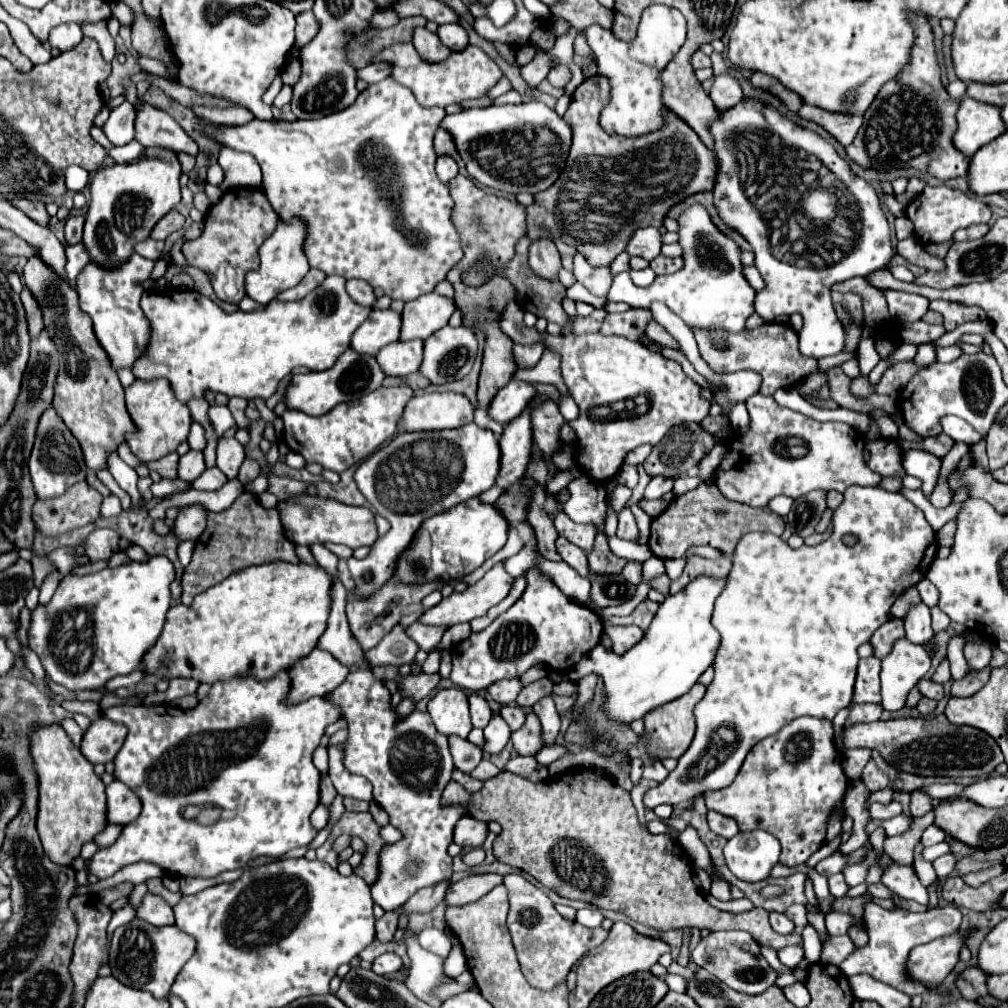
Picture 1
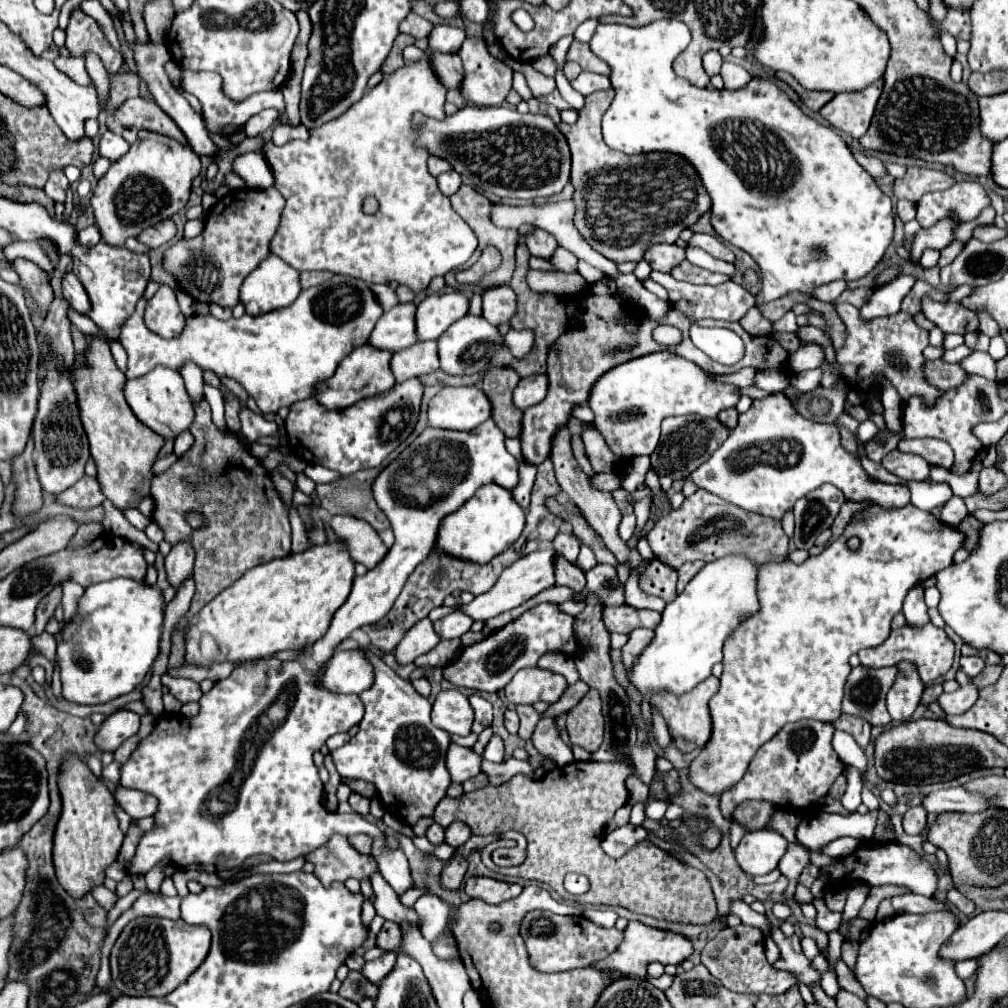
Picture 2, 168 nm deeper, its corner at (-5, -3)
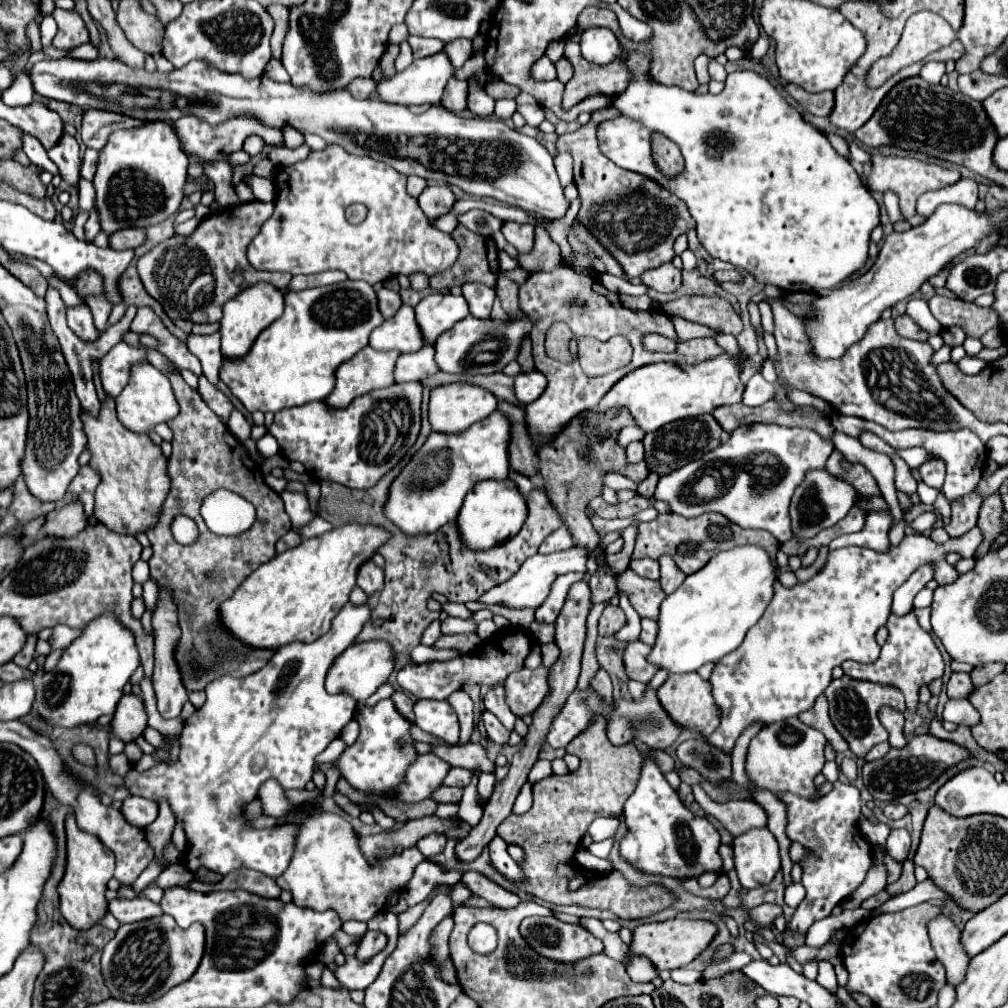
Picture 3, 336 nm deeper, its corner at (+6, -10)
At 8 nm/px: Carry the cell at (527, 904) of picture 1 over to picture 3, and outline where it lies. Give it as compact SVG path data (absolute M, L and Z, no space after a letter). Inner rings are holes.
M528 917L520 923L520 935L528 941L528 945L542 957L552 959L556 963L566 963L566 965L574 965L582 959L588 959L592 955L604 953L604 943L594 937L588 929L584 929L582 925L572 925L572 923L562 923L556 917Z

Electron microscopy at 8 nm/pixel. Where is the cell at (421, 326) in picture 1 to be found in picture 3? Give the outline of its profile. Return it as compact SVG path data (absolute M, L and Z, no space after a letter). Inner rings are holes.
M432 293L416 305L416 323L420 327L426 345L432 345L442 331L450 329L466 315L468 315L468 305L464 297Z

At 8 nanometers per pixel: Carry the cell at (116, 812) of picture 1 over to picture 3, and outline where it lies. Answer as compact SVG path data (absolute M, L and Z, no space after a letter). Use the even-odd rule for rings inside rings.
M126 797L124 803L122 803L122 809L120 813L124 815L124 819L140 829L144 829L146 825L150 825L156 815L158 815L158 805L154 801L148 801L144 797Z

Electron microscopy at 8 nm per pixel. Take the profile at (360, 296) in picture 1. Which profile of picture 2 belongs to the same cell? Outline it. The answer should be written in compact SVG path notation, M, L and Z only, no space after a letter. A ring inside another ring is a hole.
M373 284L373 286L371 286L371 290L373 290L373 292L375 292L375 296L379 298L379 304L383 306L383 310L385 310L385 312L399 304L397 292L395 292L391 286L385 286L385 284L383 284L383 286L377 286L377 284Z

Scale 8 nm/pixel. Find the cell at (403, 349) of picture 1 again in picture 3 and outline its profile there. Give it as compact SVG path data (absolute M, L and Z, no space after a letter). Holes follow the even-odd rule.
M424 345L416 353L406 353L400 355L394 367L394 381L404 383L404 381L422 381L438 371L438 365L434 361L434 347Z

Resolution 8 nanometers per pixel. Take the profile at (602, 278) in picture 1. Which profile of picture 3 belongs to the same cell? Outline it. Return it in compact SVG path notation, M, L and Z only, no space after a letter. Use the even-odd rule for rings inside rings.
M536 227L534 249L532 253L520 255L520 267L526 269L528 273L536 273L536 271L552 271L560 263L562 257L558 245L550 239L550 235L542 227Z

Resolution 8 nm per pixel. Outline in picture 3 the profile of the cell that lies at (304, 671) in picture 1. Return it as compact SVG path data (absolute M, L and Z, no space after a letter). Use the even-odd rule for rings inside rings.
M366 641L366 643L354 643L350 645L342 655L336 657L332 663L328 677L326 677L326 691L330 695L346 693L352 699L364 703L382 683L388 681L388 675L394 667L394 651L386 641Z

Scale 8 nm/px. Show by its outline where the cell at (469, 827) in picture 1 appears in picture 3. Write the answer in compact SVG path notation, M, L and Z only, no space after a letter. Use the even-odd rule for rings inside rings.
M432 833L432 835L426 835L424 839L418 841L418 849L422 851L424 857L434 857L434 855L442 853L444 847L446 847L446 835L444 833Z

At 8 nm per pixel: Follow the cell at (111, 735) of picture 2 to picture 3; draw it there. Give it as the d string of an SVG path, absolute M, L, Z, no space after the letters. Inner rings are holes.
M124 695L114 713L110 725L110 737L120 739L124 743L136 741L136 737L142 735L144 727L146 727L146 711L142 699L136 695Z

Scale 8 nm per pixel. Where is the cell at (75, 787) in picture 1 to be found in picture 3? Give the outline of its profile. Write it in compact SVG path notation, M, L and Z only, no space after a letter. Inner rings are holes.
M74 813L66 815L66 871L58 885L58 895L60 911L68 923L72 923L76 929L88 929L88 925L94 925L102 919L108 907L104 891L106 883L112 879L112 873L114 873L112 851L106 849L106 845L98 837L92 837L92 833L80 831Z

